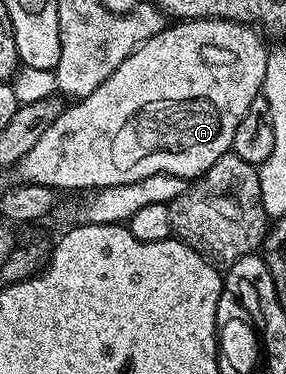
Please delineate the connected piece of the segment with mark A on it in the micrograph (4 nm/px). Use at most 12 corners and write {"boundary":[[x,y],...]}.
{"boundary":[[179,19],[64,108],[18,180],[202,178],[262,94],[240,21]]}

